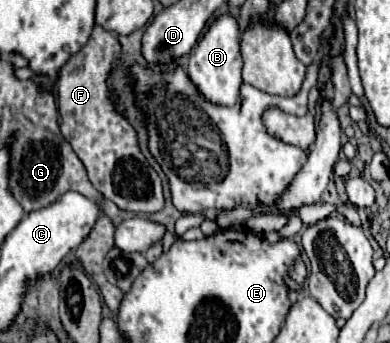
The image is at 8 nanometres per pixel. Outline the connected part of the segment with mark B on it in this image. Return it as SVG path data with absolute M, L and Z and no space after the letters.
M221 16L211 24L207 34L197 42L191 52L187 74L191 82L201 90L201 96L219 106L233 106L239 100L239 86L241 86L241 52L239 52L239 30L237 20L231 16Z

